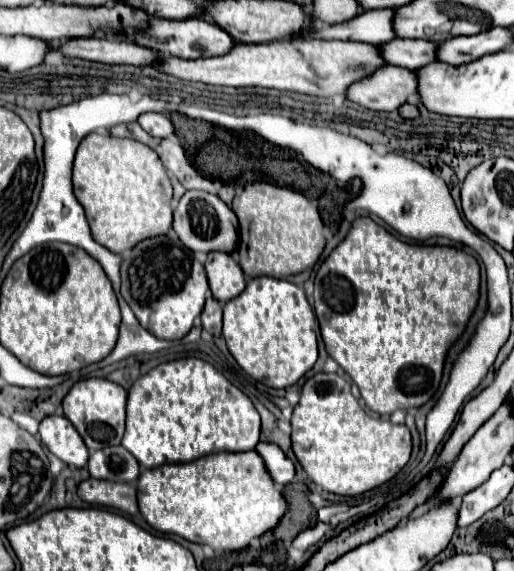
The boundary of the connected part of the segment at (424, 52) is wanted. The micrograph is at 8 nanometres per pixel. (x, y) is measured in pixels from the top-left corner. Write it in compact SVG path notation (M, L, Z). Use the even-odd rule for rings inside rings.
M395 38L381 46L383 58L389 64L403 66L409 70L419 70L431 62L437 62L437 42L431 40L403 40Z

